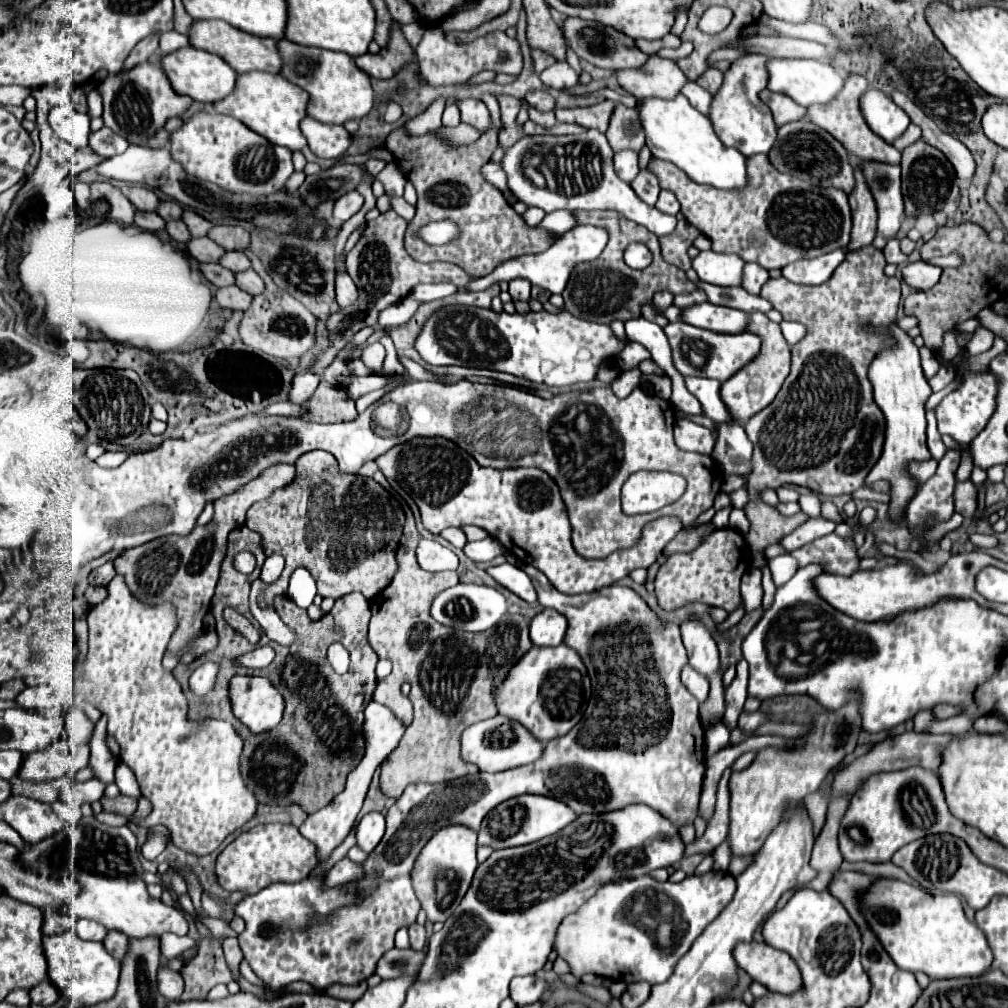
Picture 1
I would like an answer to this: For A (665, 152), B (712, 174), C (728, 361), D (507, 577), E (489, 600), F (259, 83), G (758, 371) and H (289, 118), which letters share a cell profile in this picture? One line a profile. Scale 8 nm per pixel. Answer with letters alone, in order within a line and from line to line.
A B
C
D
E
F H
G

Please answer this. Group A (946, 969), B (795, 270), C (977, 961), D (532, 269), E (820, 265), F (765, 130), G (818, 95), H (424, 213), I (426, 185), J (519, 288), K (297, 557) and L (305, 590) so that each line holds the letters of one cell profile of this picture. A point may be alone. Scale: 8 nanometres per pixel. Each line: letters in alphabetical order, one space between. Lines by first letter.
A C
B E
D
F
G
H I
J
K
L

